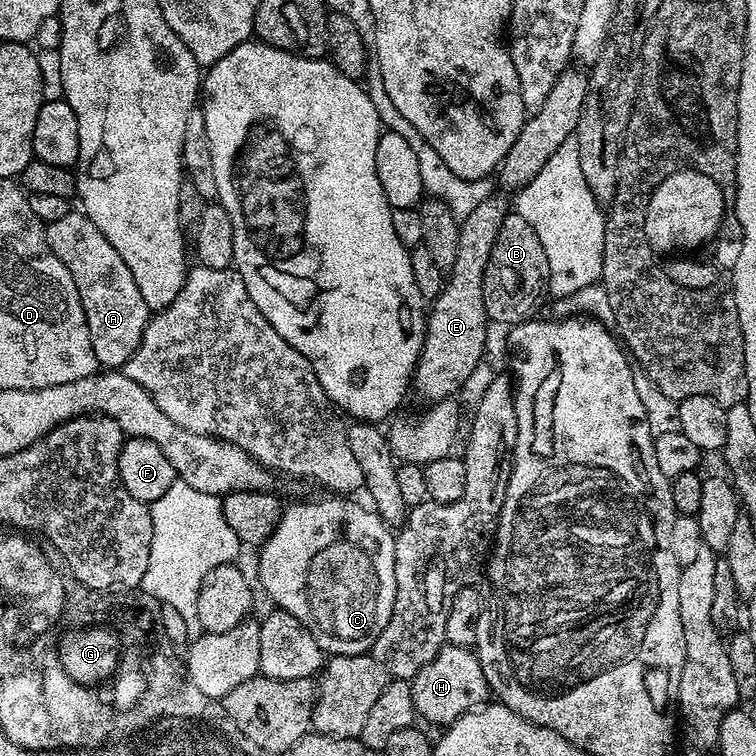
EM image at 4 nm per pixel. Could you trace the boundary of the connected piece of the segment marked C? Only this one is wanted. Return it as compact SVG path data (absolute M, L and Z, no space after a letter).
M332 494L328 496L329 500L300 500L297 504L292 504L283 509L280 513L280 521L278 526L274 530L274 534L270 534L270 538L263 544L259 549L260 552L260 584L264 587L264 592L273 600L275 607L281 612L289 612L294 614L294 618L298 618L298 622L302 622L306 626L306 630L310 630L310 634L314 634L314 638L318 642L318 646L323 648L325 653L331 654L332 656L362 656L371 653L374 642L378 638L378 634L382 634L382 630L386 630L386 622L390 622L390 614L394 610L394 598L396 597L396 583L394 582L394 550L396 549L396 536L394 535L393 529L389 525L384 523L379 514L375 512L371 507L365 506L363 508L360 504L355 504L355 499L352 498L341 498L339 495Z

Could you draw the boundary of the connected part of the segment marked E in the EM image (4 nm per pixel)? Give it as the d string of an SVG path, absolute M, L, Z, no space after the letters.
M488 196L485 200L477 199L472 204L470 214L466 214L459 221L458 258L455 259L454 268L446 275L444 288L436 300L431 301L430 311L426 316L424 325L424 345L416 363L414 373L414 388L428 399L428 402L444 402L451 394L459 393L460 386L473 373L480 359L484 358L486 346L486 328L488 311L484 301L484 275L486 266L490 262L490 250L494 250L494 238L498 238L498 230L502 230L502 222L508 217L510 200L504 196Z

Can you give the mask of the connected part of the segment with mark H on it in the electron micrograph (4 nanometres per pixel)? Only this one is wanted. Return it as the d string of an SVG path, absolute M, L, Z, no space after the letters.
M445 643L440 653L410 681L414 694L416 715L425 725L452 724L462 714L471 712L473 708L481 707L489 699L490 689L486 682L486 674L482 674L480 659L477 658L472 648L463 648Z

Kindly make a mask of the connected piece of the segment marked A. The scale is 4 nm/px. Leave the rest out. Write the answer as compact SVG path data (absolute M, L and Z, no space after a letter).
M70 210L58 218L58 222L47 225L46 231L50 250L54 250L66 270L70 270L74 286L78 286L97 365L108 370L123 369L134 350L138 350L150 319L150 310L146 302L142 302L142 293L134 283L134 274L130 274L118 250L106 242L102 230L98 230L98 226L94 226L83 211Z

